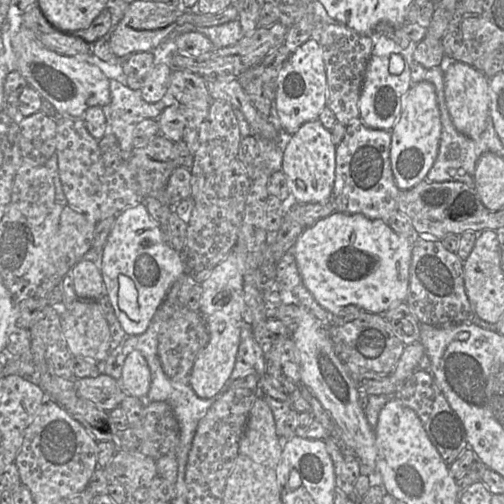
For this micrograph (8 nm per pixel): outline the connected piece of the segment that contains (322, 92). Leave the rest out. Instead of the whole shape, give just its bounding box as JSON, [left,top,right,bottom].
[276,38,327,135]

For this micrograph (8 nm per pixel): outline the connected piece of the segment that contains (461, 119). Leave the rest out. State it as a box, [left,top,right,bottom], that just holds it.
[439,56,490,138]

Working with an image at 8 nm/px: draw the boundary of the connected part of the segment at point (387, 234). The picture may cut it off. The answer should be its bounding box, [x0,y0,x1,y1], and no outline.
[293,211,413,315]

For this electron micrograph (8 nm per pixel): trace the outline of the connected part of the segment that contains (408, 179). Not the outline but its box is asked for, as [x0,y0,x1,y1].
[391,81,441,191]

